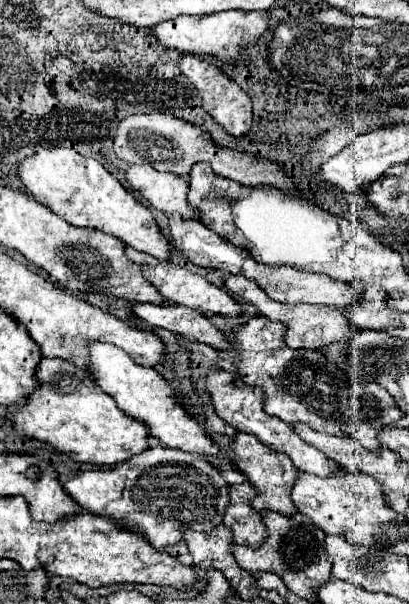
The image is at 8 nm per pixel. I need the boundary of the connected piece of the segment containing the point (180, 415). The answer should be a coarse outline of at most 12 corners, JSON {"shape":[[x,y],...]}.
{"shape":[[90,347],[88,375],[162,445],[218,455],[156,369]]}

